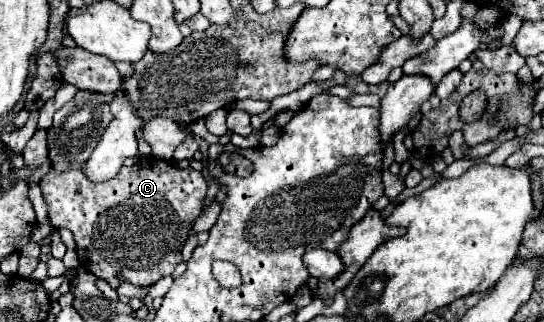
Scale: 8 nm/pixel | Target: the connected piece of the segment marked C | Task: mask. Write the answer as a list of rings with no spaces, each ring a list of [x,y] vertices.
[[[143,158],[131,168],[121,168],[115,180],[101,184],[91,184],[81,168],[71,172],[51,170],[39,182],[43,198],[49,208],[49,218],[55,228],[69,228],[75,236],[77,256],[85,270],[97,278],[109,282],[111,288],[117,288],[121,280],[133,286],[153,286],[159,278],[171,276],[175,266],[181,262],[181,248],[193,228],[195,218],[203,212],[203,200],[207,194],[207,182],[201,172],[193,168],[175,168],[171,162]]]

